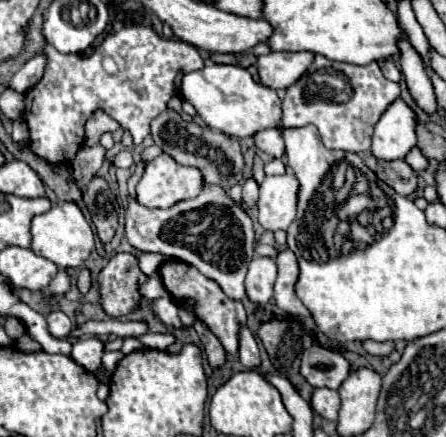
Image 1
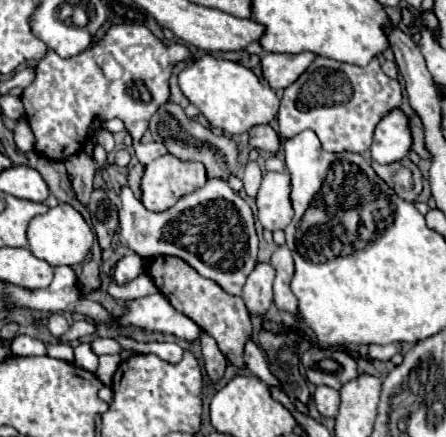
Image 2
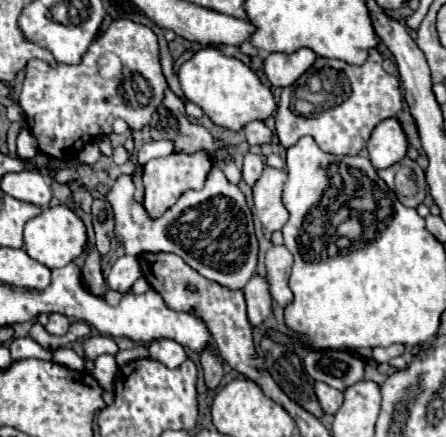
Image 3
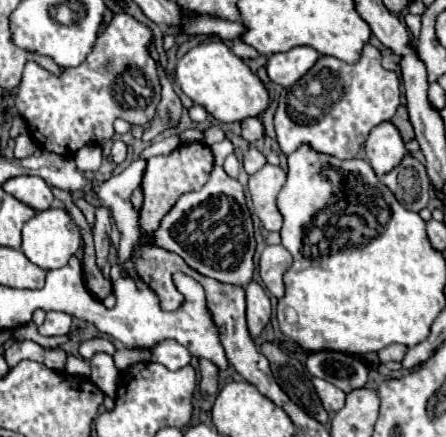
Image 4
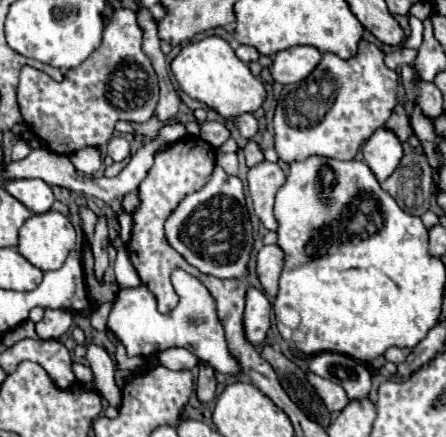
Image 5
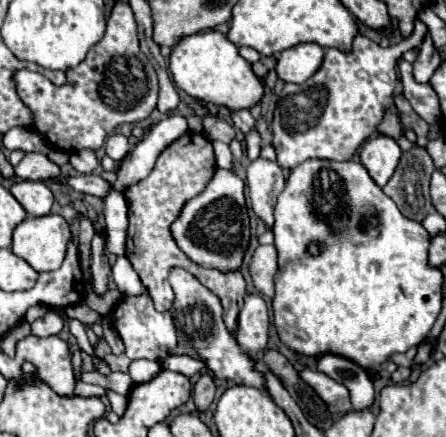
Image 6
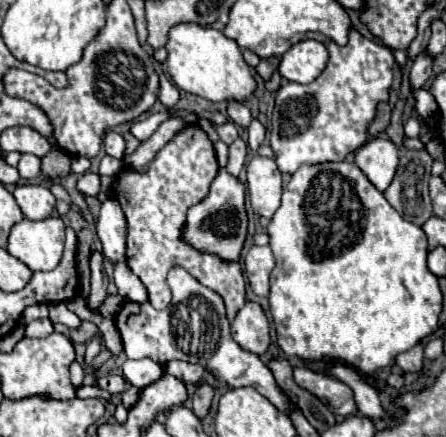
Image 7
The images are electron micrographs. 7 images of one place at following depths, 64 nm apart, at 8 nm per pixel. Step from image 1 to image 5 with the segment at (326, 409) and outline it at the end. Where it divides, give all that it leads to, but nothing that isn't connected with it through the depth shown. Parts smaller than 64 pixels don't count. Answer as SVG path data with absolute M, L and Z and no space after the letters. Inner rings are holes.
M312 372L308 374L308 380L316 388L316 392L322 398L322 402L326 404L328 412L340 412L348 404L348 396L346 396L342 386L338 386L338 384L334 384L330 380L324 380L324 378L320 378L320 376L312 374Z

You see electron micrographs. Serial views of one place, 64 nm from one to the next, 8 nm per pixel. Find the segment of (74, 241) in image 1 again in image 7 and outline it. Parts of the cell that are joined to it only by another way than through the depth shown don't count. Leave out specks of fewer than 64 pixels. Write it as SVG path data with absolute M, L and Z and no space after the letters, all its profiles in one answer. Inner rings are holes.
M62 218L20 220L8 238L8 252L22 260L30 270L52 270L64 252L66 226Z

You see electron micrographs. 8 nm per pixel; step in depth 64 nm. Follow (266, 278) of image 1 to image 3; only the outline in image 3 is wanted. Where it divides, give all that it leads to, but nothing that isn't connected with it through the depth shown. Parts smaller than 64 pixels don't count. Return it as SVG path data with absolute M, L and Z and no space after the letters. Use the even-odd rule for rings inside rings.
M254 274L250 282L242 288L246 296L246 306L248 306L248 320L252 326L258 326L264 322L272 310L272 296L268 288L268 280L264 276Z

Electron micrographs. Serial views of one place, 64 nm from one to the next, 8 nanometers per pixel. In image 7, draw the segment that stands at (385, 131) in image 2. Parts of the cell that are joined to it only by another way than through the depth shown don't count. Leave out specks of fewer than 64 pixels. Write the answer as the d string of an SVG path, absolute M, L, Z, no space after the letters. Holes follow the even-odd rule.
M372 138L356 150L356 164L368 176L368 180L382 192L394 178L398 166L398 148L392 140Z

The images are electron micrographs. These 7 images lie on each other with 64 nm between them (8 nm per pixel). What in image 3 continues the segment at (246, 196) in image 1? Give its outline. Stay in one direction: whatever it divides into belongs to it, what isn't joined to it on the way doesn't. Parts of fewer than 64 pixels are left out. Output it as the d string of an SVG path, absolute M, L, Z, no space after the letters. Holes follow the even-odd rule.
M248 152L248 154L246 154L246 158L244 158L244 168L242 168L244 182L246 182L248 186L254 186L254 184L258 182L258 178L260 178L262 170L264 170L262 158L260 158L258 154L252 154L252 152Z

